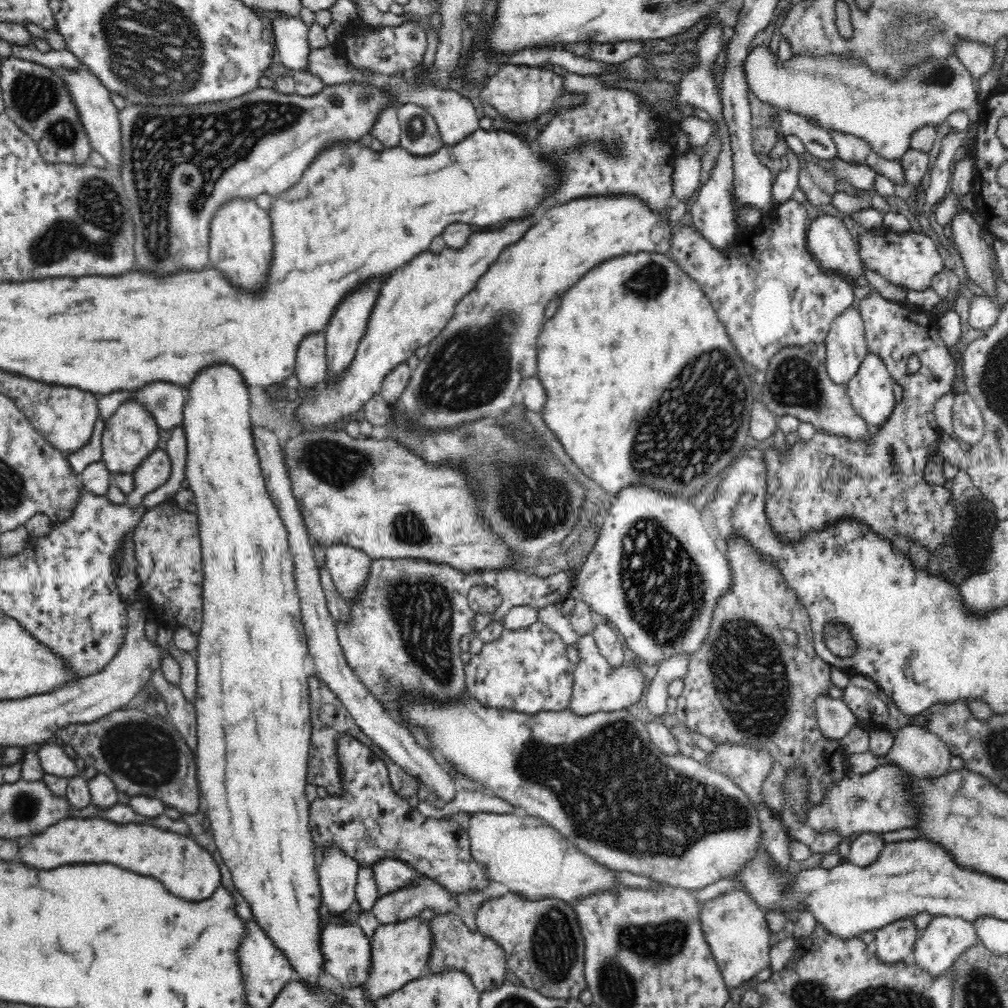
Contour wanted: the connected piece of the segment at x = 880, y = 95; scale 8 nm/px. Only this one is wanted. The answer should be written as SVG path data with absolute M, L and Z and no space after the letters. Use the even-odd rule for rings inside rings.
M764 45L750 48L742 61L742 72L750 92L768 106L790 114L803 116L815 125L830 132L847 134L868 143L868 149L886 160L898 160L911 149L912 134L924 126L936 126L956 110L966 110L971 122L977 122L982 104L977 102L977 89L971 72L953 54L945 57L924 57L910 65L903 75L880 73L864 59L856 59L848 53L796 53L788 60L780 60L776 52Z

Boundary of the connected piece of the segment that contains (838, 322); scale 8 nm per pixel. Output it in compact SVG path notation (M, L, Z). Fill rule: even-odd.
M850 307L844 310L840 316L832 321L830 330L825 338L826 363L825 368L829 377L840 385L845 385L854 375L857 374L863 362L863 358L868 354L866 344L865 326L860 314L860 310Z

